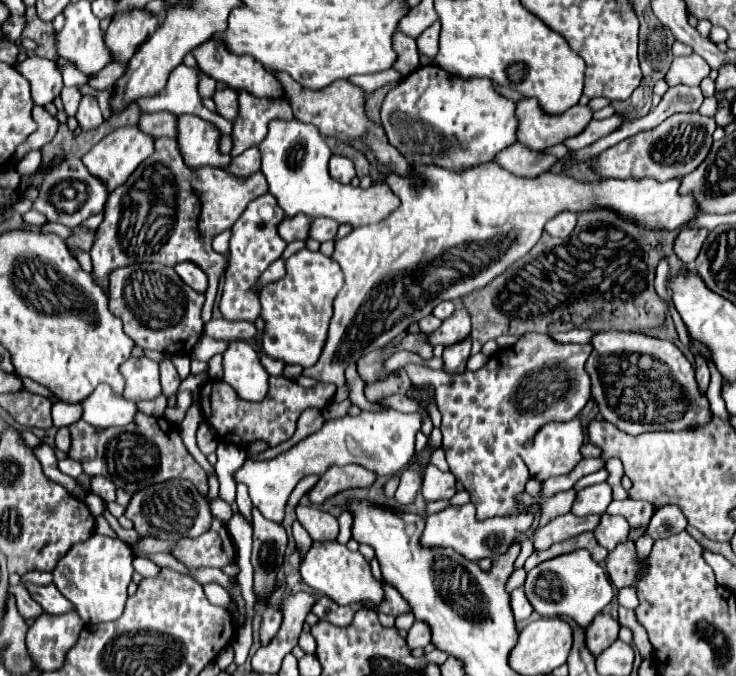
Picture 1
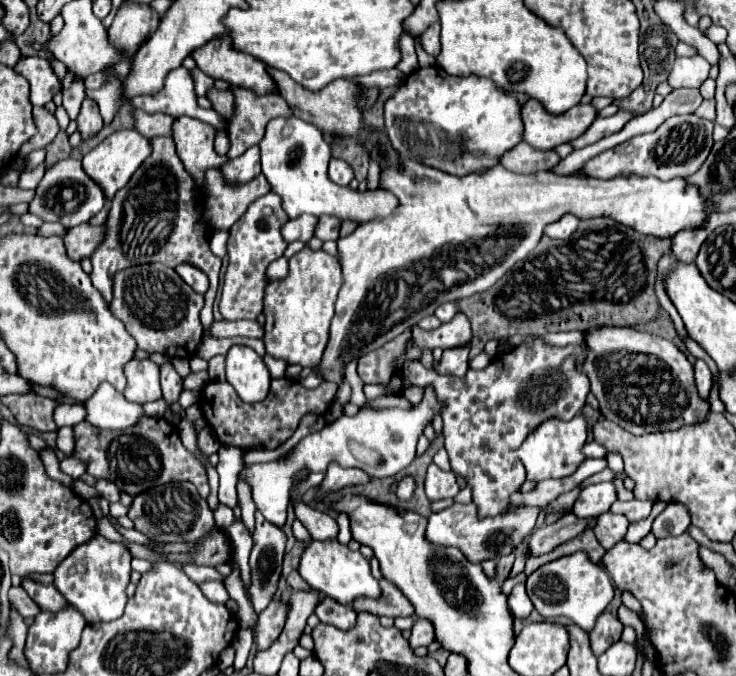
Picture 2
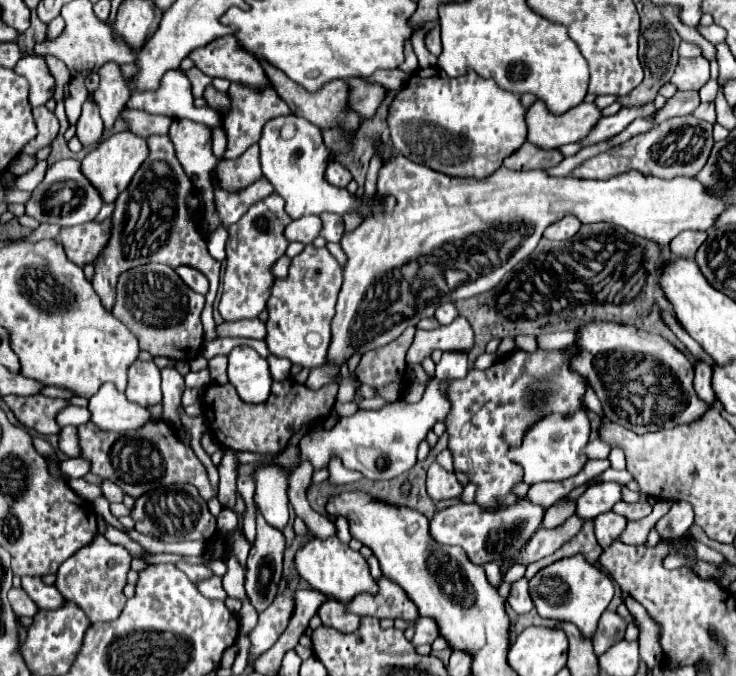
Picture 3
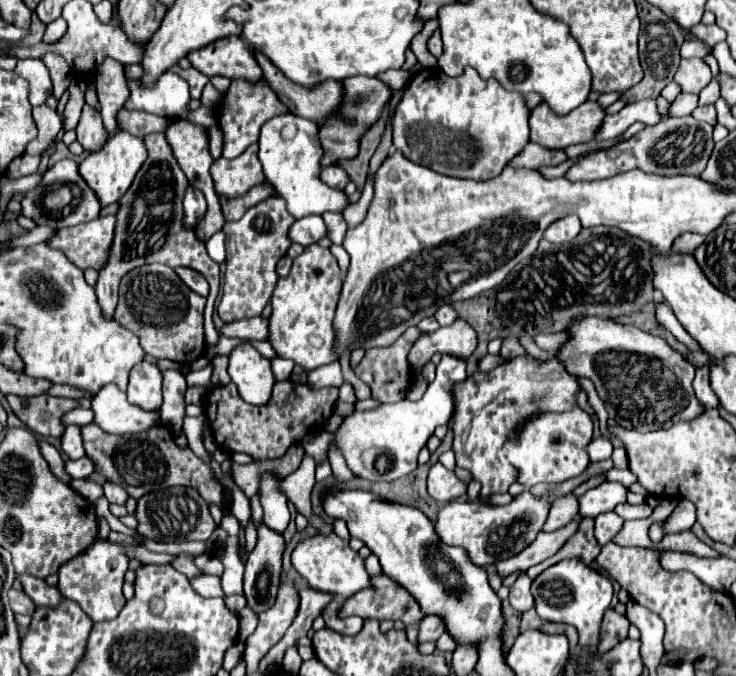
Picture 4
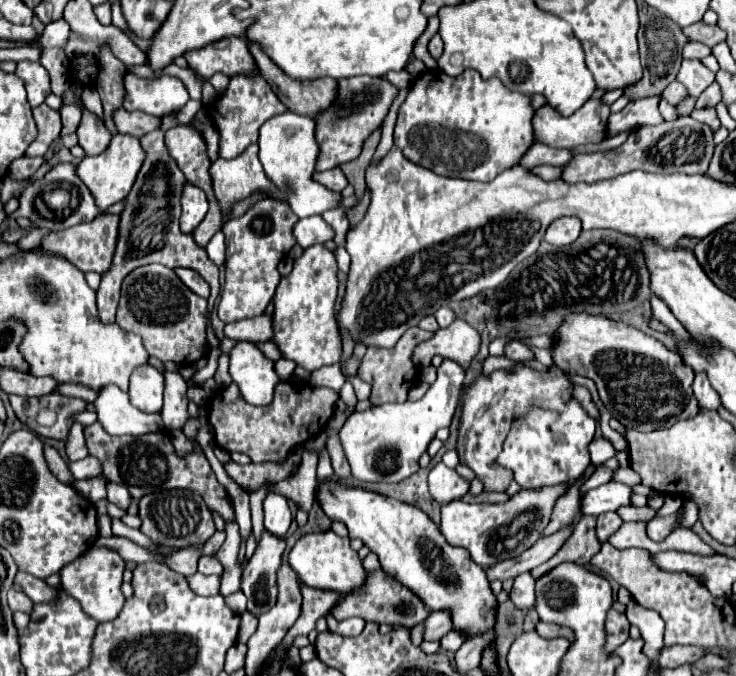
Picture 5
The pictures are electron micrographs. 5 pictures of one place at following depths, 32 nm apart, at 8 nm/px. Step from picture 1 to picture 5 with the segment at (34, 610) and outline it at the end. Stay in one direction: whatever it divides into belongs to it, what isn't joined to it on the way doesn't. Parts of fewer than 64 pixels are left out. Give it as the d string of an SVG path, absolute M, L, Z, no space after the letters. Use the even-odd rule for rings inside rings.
M14 588L8 592L8 604L10 604L12 612L28 612L30 614L34 608L32 600L22 590L14 590Z

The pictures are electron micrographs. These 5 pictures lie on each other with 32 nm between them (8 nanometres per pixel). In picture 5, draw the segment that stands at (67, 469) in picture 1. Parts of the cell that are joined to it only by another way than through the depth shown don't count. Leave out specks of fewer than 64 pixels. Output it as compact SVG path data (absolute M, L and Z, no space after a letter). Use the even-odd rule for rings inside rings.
M86 456L86 458L78 460L78 462L68 462L68 470L72 472L74 478L94 478L94 476L98 476L102 472L102 466L100 466L100 462L96 458Z

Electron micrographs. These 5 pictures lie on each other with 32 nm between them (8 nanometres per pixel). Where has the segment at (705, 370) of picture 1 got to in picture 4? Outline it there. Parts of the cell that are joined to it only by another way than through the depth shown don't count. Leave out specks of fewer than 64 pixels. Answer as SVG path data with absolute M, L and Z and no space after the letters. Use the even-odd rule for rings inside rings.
M698 368L696 370L696 378L694 378L694 392L698 396L698 400L706 406L706 408L718 408L718 398L710 388L710 376L708 376L708 368Z

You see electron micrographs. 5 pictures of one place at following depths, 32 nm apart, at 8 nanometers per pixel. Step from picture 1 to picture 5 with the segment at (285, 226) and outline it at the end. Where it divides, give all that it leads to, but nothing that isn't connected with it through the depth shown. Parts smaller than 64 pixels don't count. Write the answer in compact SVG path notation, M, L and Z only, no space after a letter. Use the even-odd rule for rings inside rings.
M308 216L298 220L294 224L292 234L302 248L308 248L312 244L322 244L326 240L332 240L334 236L332 228L322 220L322 216Z

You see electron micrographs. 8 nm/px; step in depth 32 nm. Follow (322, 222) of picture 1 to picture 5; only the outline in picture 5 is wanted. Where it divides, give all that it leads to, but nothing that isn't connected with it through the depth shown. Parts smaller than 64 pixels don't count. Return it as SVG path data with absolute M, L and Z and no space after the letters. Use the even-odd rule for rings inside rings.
M344 208L328 210L328 212L322 214L322 218L324 218L326 224L336 232L336 236L334 236L336 246L342 246L344 240L346 240L346 232L348 232L348 228L350 228L350 224L348 224L348 220L346 220L346 216L344 216Z

